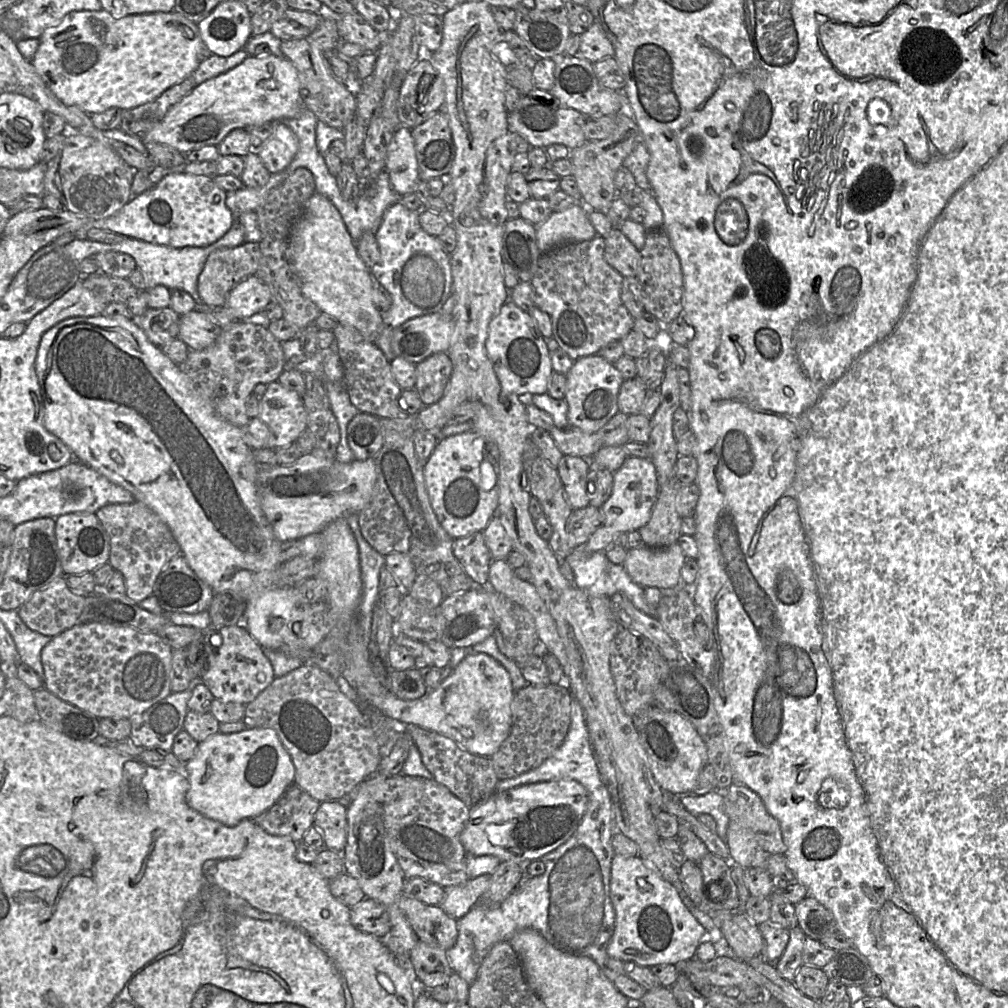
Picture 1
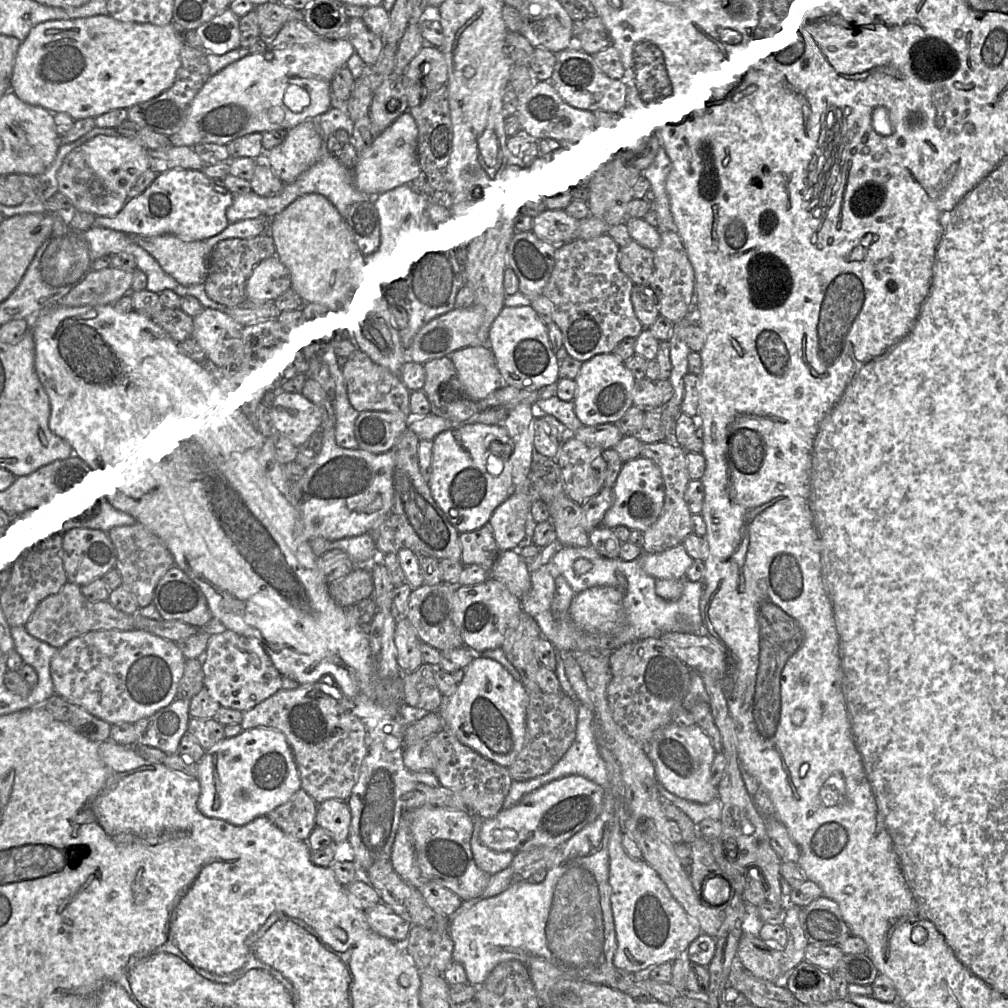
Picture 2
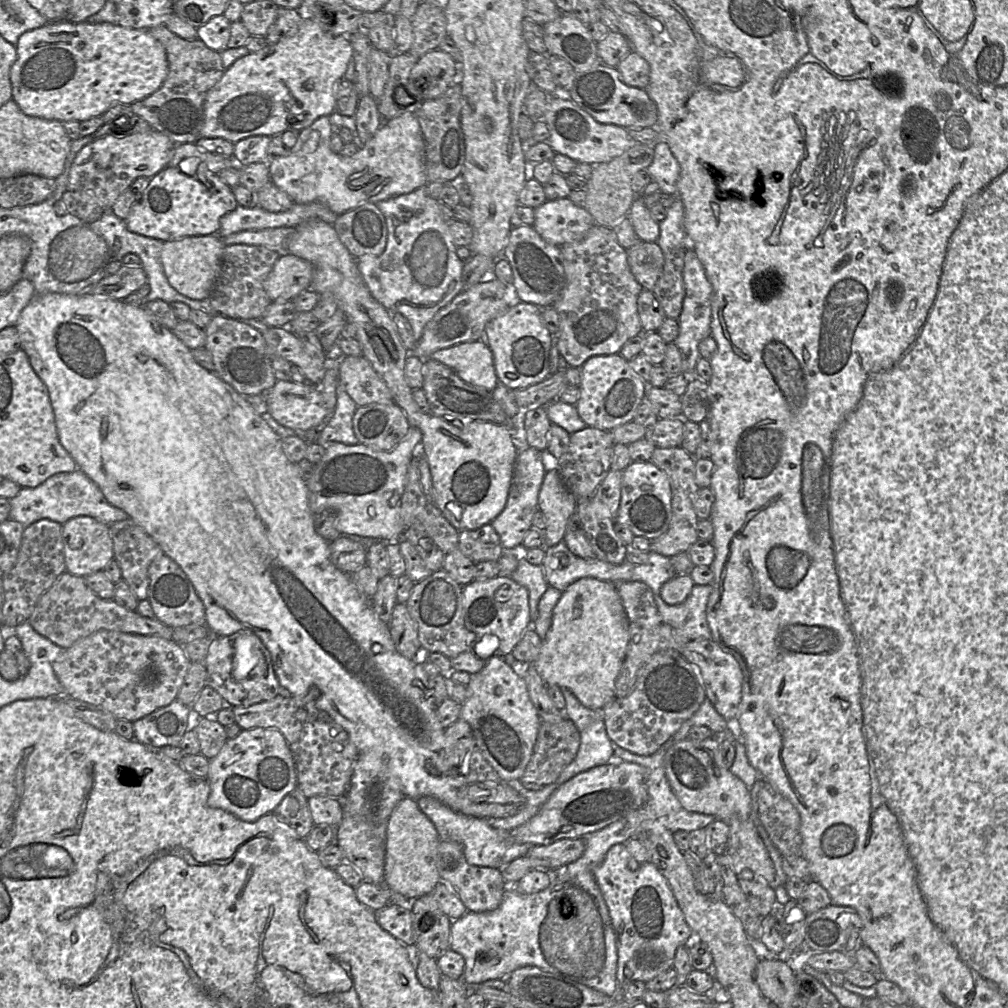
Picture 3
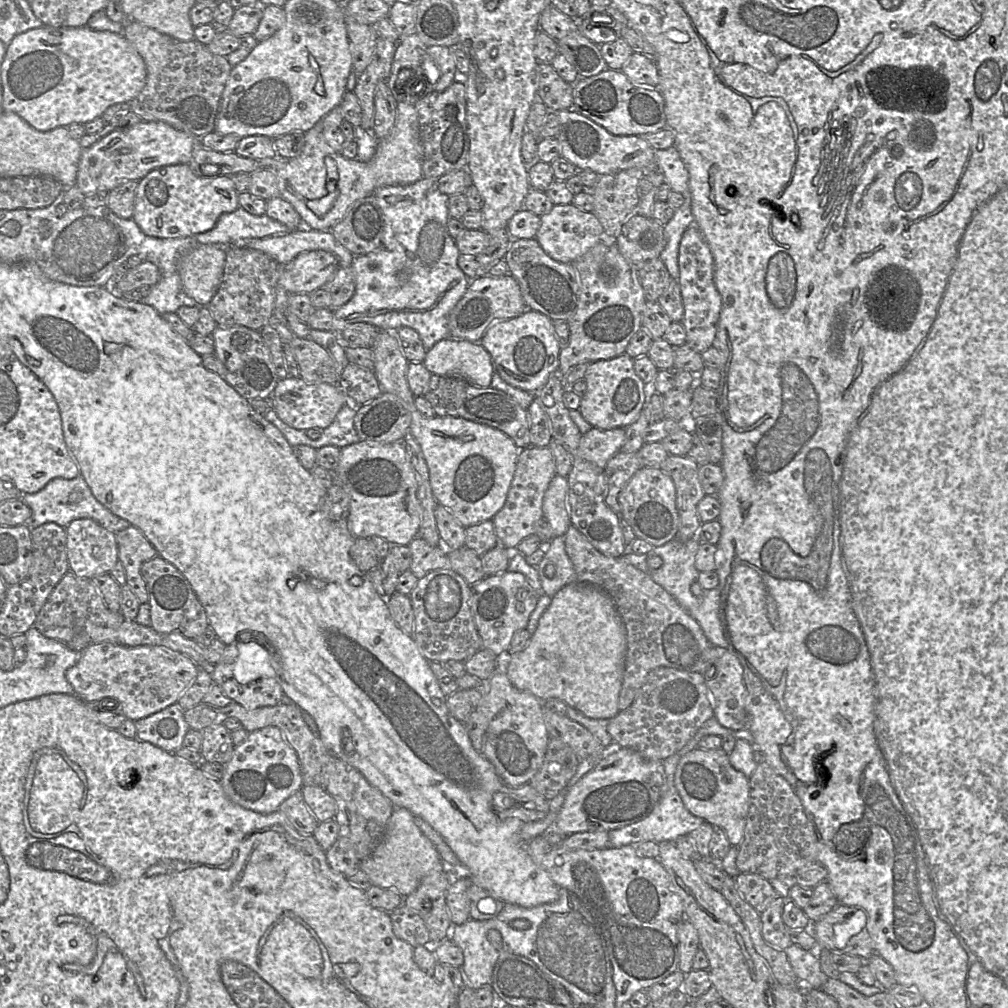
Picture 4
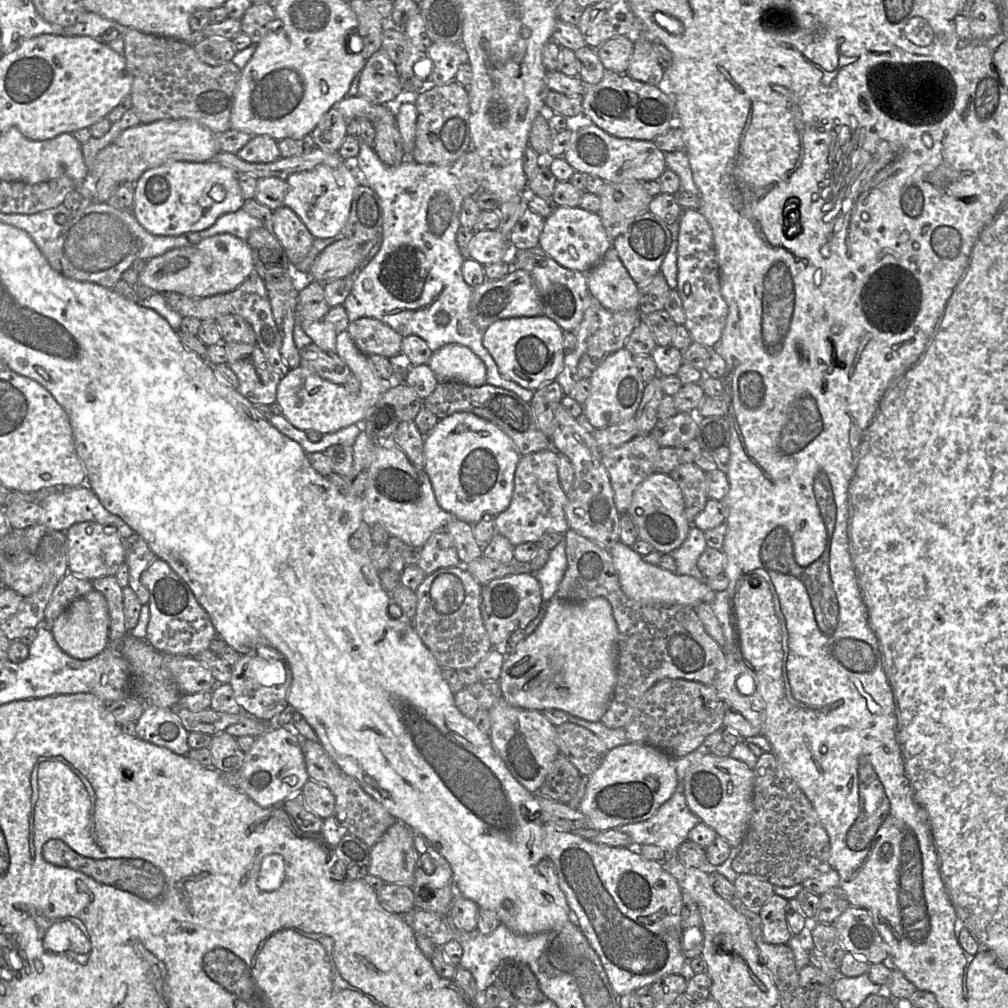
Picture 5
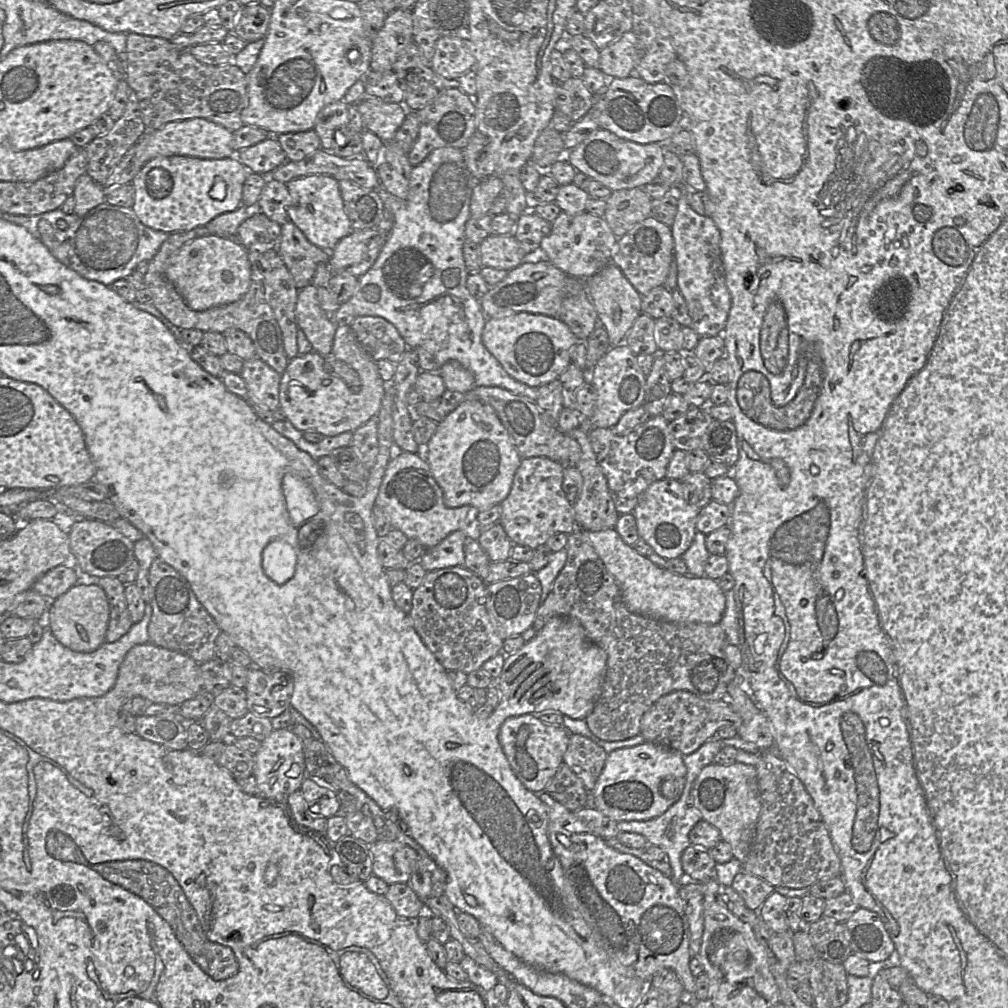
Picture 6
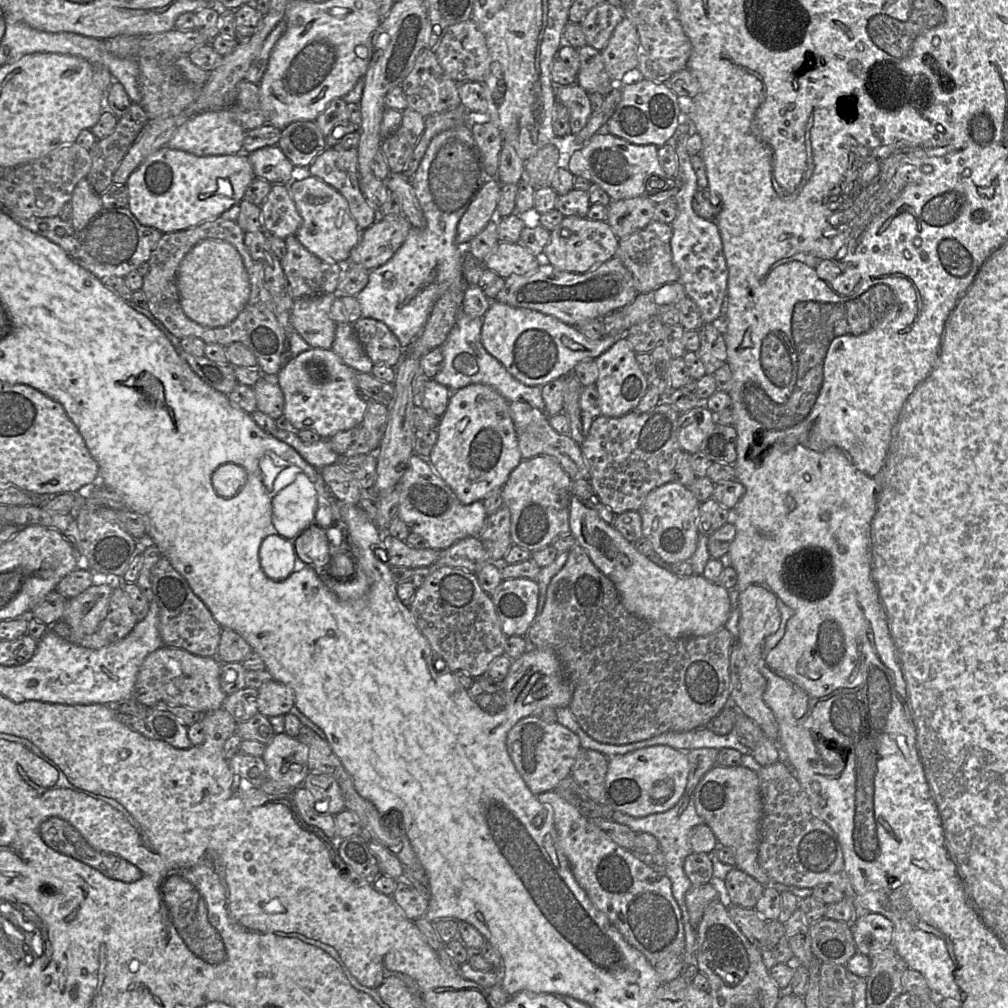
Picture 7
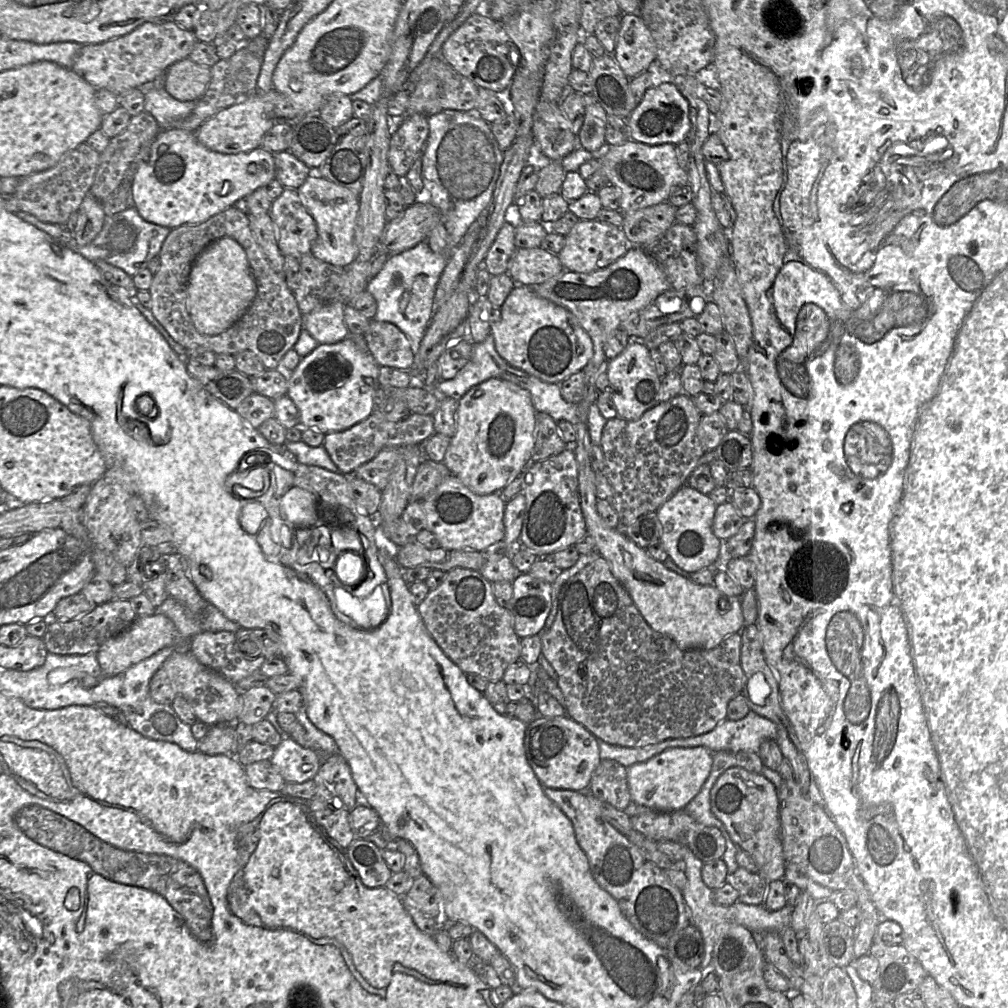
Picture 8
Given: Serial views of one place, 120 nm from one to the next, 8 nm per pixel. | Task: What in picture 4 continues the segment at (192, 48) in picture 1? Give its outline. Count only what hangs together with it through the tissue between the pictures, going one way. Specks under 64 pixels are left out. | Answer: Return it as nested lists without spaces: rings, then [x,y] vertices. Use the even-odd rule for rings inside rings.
[[[44,25],[15,36],[12,42],[7,46],[5,57],[1,65],[2,109],[3,111],[17,114],[38,131],[50,131],[57,127],[68,127],[73,123],[85,124],[101,117],[110,106],[133,100],[144,88],[146,77],[147,72],[142,57],[124,35],[109,31],[96,31],[88,26],[78,28],[55,28]]]

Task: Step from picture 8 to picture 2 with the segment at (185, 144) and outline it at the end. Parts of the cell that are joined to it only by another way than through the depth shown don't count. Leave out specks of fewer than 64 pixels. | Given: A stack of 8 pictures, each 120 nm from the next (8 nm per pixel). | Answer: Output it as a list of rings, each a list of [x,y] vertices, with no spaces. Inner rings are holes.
[[[172,169],[158,173],[154,182],[141,194],[128,199],[115,216],[96,216],[93,225],[126,234],[174,235],[184,241],[207,241],[230,228],[228,211],[234,197],[222,181],[209,178],[201,170]]]

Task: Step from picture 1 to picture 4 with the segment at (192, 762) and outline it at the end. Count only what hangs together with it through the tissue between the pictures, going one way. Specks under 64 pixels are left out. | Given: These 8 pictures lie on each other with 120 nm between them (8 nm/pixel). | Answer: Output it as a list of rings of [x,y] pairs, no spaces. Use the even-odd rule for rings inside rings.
[[[275,726],[249,732],[248,737],[234,747],[231,759],[222,765],[224,774],[219,782],[228,798],[260,814],[279,810],[285,799],[303,787],[297,753]]]

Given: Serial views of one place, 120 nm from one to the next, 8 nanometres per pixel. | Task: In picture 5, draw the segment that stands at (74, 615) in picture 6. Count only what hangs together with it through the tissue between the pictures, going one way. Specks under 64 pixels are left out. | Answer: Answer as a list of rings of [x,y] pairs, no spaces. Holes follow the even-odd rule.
[[[95,589],[74,600],[54,621],[51,632],[59,647],[69,656],[90,659],[109,645],[109,608],[105,597]]]

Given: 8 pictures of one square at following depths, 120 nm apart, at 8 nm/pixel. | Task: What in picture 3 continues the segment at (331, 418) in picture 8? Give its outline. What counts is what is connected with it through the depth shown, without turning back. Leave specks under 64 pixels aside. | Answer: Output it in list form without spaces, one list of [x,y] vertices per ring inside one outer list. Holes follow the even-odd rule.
[[[277,380],[267,399],[268,411],[281,425],[305,433],[327,422],[322,392],[311,383]]]

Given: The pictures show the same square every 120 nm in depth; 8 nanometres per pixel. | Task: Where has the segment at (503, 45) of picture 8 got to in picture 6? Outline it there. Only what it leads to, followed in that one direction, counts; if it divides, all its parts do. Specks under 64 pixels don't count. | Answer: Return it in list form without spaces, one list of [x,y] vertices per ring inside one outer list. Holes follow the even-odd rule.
[[[443,36],[436,42],[430,66],[443,78],[456,80],[468,71],[474,71],[475,63],[467,38]]]

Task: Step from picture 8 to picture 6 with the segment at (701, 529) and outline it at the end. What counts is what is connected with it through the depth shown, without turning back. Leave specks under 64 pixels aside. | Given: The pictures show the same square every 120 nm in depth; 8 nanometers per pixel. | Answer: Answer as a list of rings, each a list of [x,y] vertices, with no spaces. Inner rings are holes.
[[[666,476],[647,487],[640,495],[632,514],[636,519],[639,536],[659,556],[673,559],[681,557],[692,544],[700,511],[686,501],[681,482]]]

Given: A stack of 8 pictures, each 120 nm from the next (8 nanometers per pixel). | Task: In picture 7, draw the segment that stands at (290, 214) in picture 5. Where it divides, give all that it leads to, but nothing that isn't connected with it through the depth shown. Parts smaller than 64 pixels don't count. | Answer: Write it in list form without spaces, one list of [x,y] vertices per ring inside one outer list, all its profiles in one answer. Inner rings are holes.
[[[296,234],[285,239],[286,254],[281,265],[294,300],[337,293],[337,286],[346,264],[329,264],[300,243]]]

